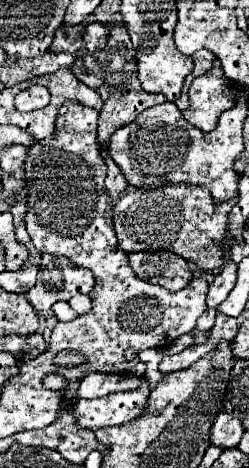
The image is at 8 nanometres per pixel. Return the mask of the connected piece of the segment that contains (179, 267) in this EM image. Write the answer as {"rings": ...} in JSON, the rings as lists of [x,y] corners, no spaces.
{"rings":[[[169,251],[133,253],[129,255],[129,261],[133,265],[133,271],[137,271],[137,275],[149,279],[151,283],[163,285],[169,291],[183,289],[193,279],[189,263]]]}

